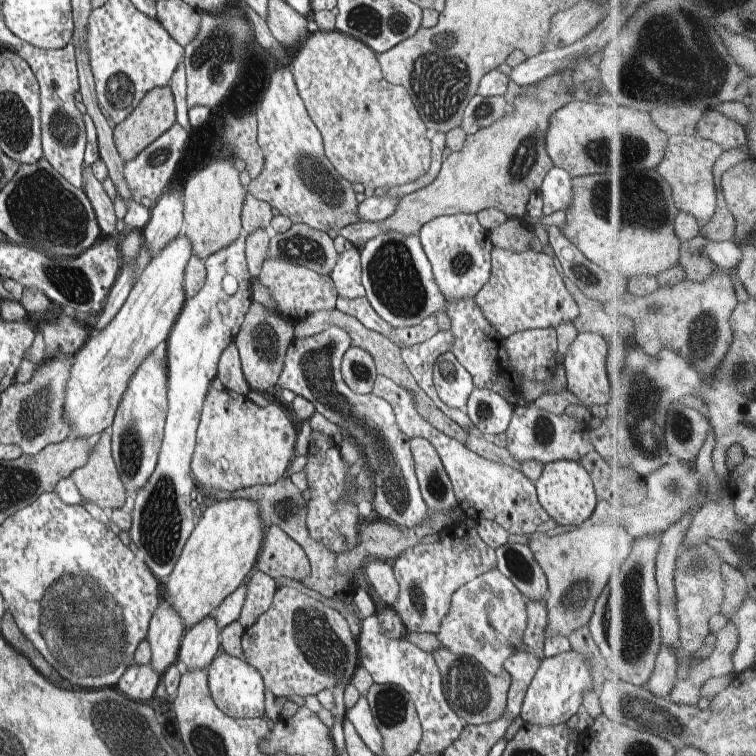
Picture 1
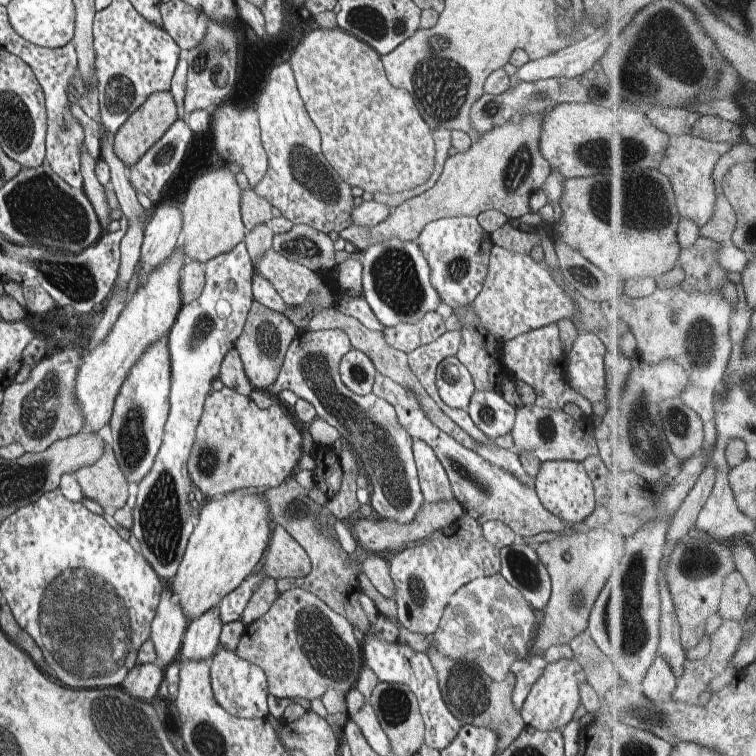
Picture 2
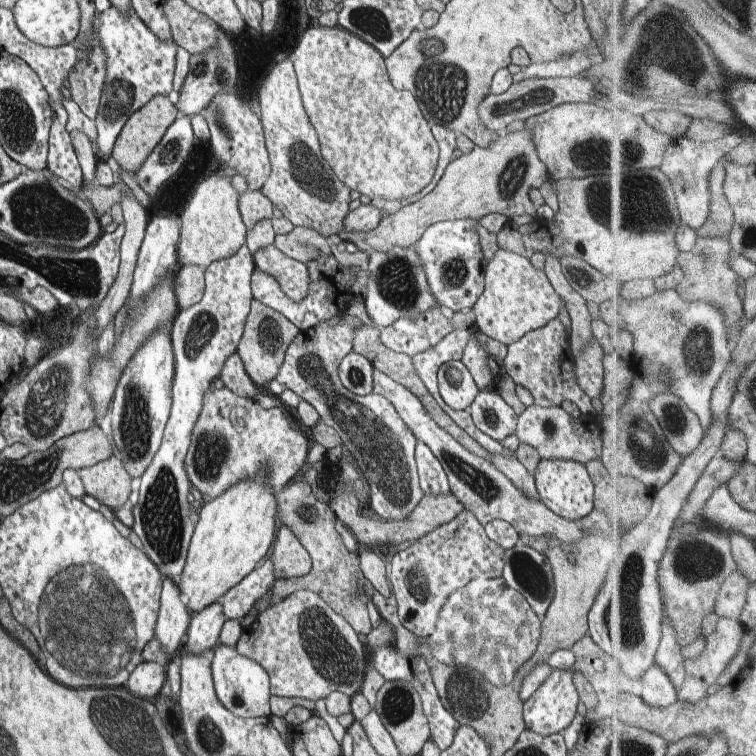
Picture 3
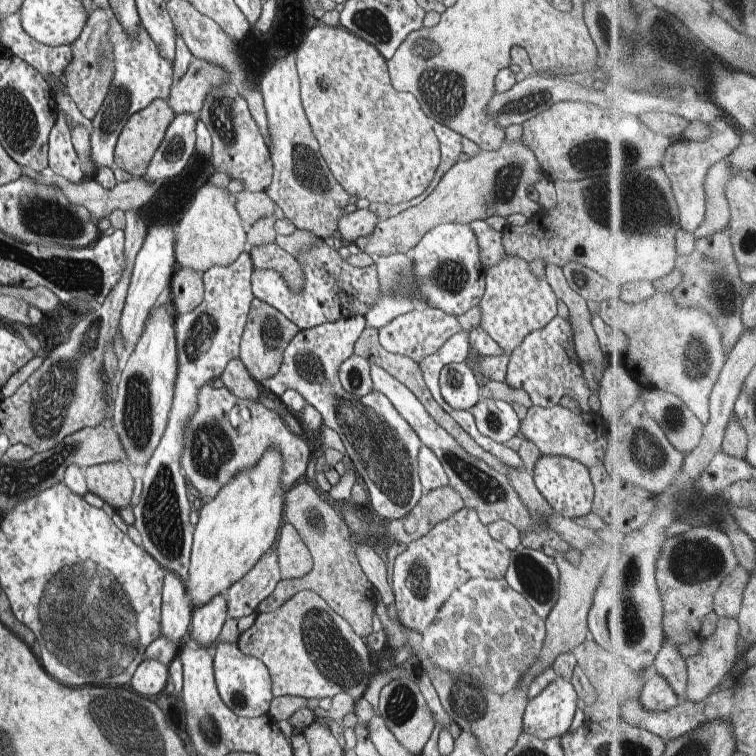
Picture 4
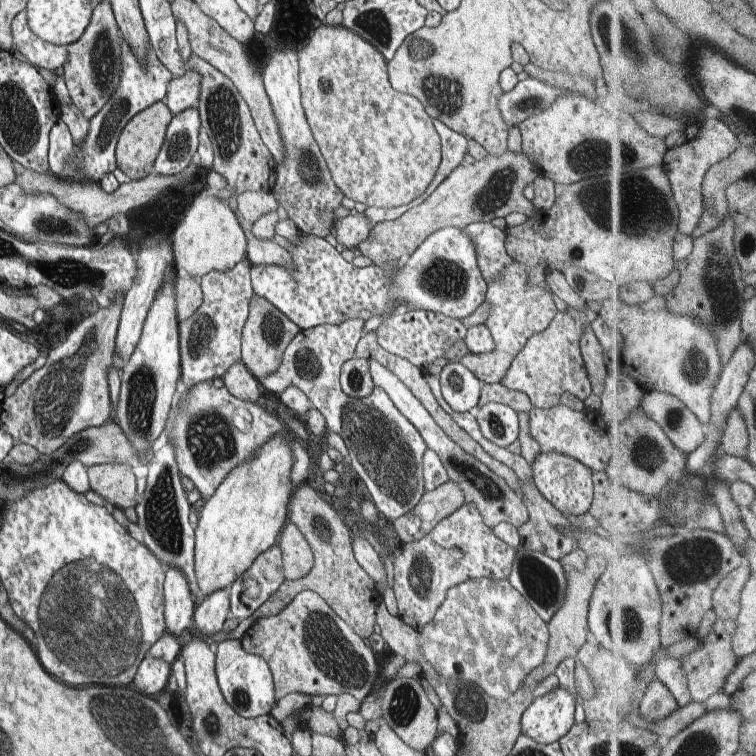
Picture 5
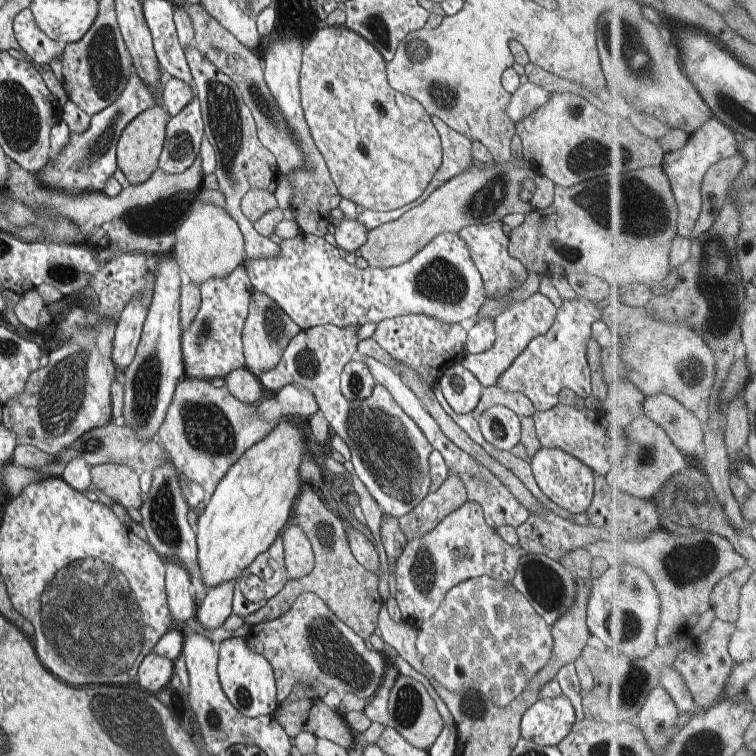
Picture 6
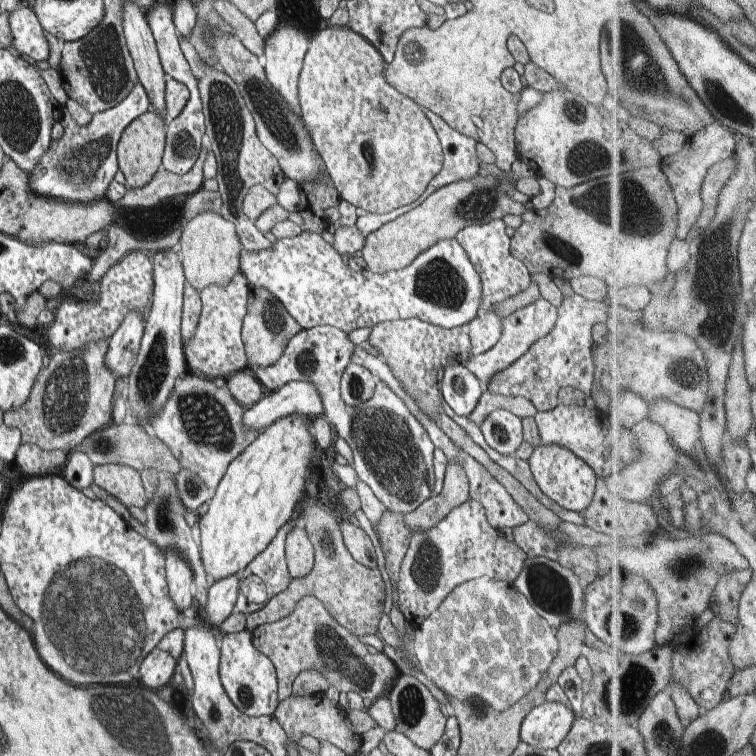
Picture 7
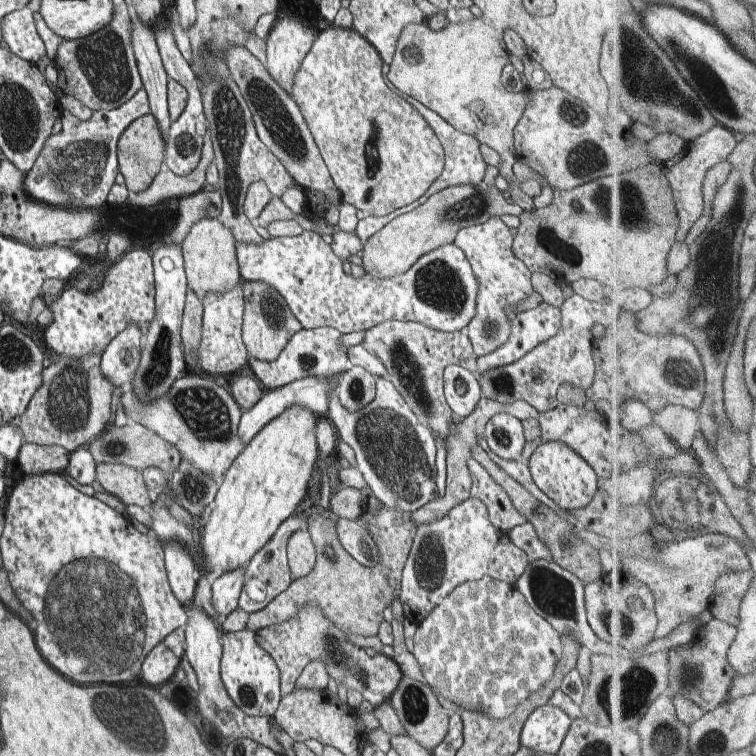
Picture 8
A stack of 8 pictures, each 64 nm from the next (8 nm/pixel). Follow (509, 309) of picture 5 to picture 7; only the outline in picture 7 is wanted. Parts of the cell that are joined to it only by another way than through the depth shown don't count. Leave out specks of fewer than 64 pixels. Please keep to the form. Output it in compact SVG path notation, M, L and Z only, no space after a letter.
M540 297L533 304L518 309L513 314L502 318L501 321L503 322L503 333L500 340L484 354L472 356L466 366L476 378L479 378L479 382L484 388L488 388L494 375L502 372L507 366L526 354L534 342L544 338L555 327L557 308Z

